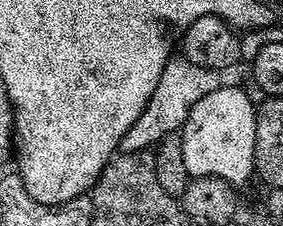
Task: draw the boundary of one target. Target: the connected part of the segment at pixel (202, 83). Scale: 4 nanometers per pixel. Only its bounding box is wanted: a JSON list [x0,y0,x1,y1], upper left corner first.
[119,58,221,152]

